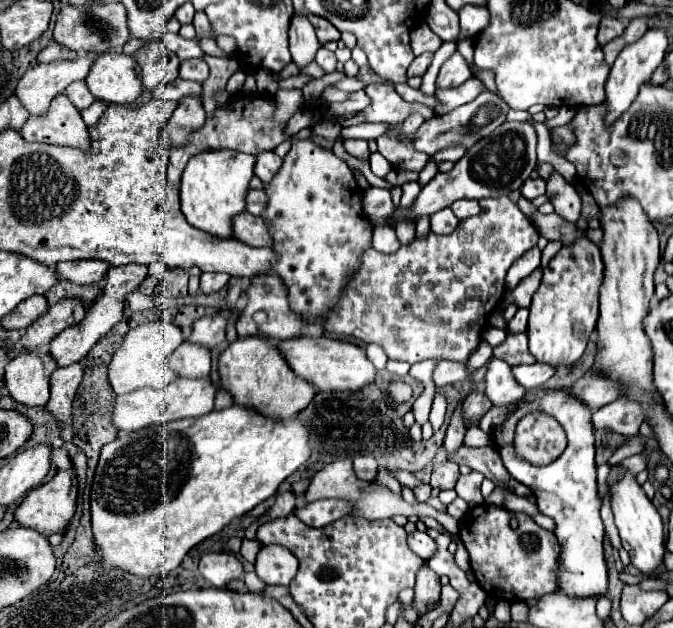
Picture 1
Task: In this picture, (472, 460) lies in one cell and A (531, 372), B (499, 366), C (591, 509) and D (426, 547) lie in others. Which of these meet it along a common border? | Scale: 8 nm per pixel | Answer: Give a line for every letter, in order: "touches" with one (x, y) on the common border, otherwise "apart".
A: apart
B: apart
C: touches (509, 473)
D: apart

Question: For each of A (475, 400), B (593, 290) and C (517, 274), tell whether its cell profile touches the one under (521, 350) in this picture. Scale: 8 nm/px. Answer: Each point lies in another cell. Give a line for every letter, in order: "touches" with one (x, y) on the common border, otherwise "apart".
A: apart
B: touches (529, 349)
C: apart

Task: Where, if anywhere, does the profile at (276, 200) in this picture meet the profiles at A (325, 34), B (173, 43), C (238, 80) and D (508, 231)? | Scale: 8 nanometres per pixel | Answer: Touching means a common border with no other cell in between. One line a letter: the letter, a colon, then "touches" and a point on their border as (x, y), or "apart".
A: apart
B: apart
C: apart
D: touches (344, 286)

